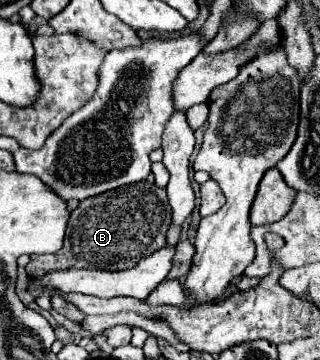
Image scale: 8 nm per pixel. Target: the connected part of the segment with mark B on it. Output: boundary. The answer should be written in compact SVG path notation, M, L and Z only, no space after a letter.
M149 181L89 197L71 213L63 249L55 255L31 255L31 261L25 267L27 275L43 275L69 267L115 271L131 269L139 259L153 255L165 245L165 231L169 223L171 207L167 205L167 193Z

